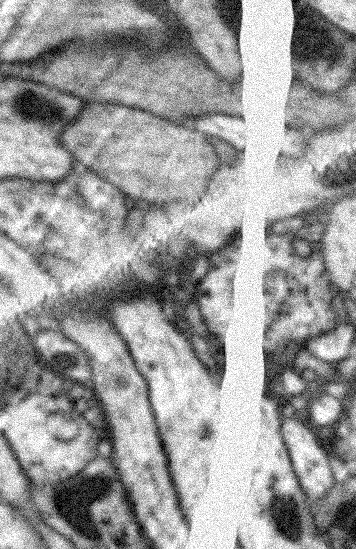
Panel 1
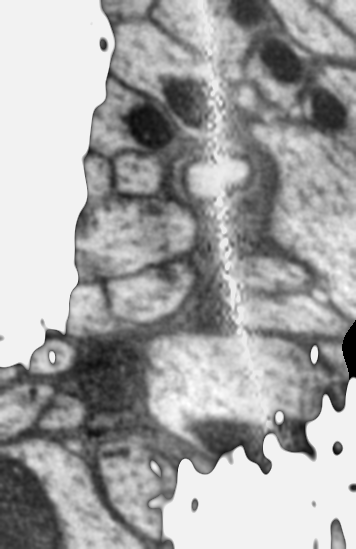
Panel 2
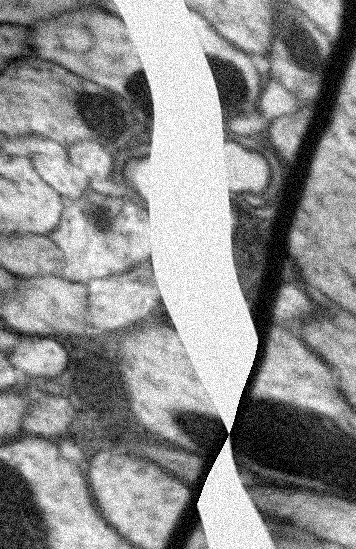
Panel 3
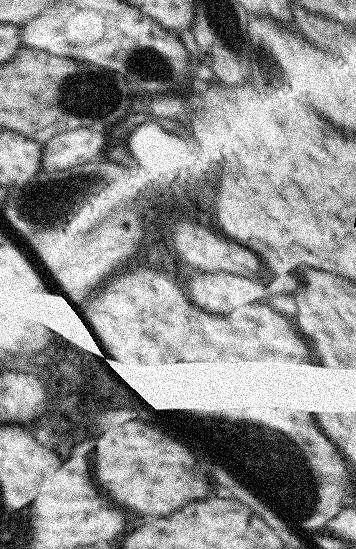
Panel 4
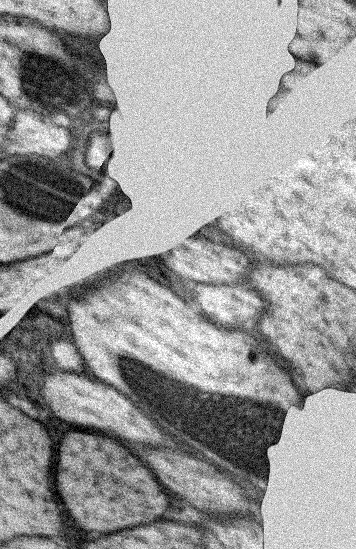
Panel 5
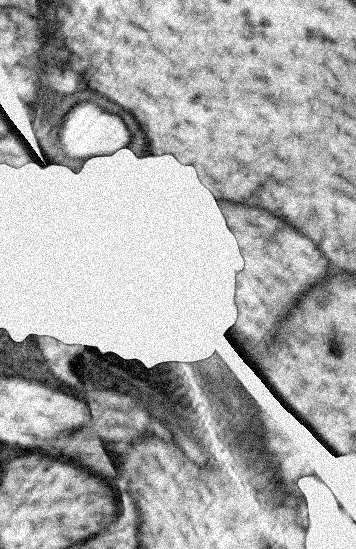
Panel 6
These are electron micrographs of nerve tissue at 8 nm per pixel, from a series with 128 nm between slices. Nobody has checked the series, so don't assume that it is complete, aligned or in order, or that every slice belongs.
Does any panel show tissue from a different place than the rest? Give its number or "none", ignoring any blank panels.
1

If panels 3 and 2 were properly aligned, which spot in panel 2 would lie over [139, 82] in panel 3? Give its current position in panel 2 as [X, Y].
[164, 84]

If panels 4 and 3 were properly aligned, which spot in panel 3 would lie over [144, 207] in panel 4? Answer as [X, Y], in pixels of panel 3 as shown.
[137, 263]

